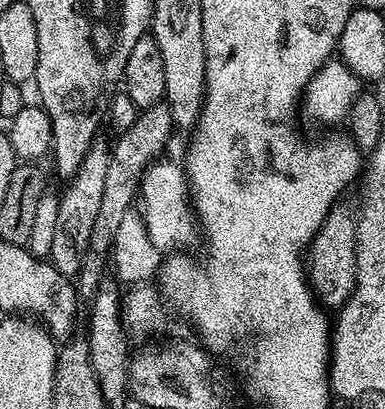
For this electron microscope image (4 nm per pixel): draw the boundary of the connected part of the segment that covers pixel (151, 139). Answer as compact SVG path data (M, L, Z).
M167 104L153 105L141 110L137 114L132 127L128 127L123 133L117 134L110 151L110 162L108 163L108 176L104 183L104 199L100 199L100 211L96 215L96 223L92 226L92 237L90 248L86 250L86 256L82 258L82 270L76 278L76 288L79 298L93 298L98 284L104 280L102 268L107 268L108 254L114 248L114 236L116 227L120 227L120 219L132 211L133 203L140 193L142 174L150 168L155 159L161 158L170 141L170 136L176 133L172 111Z

